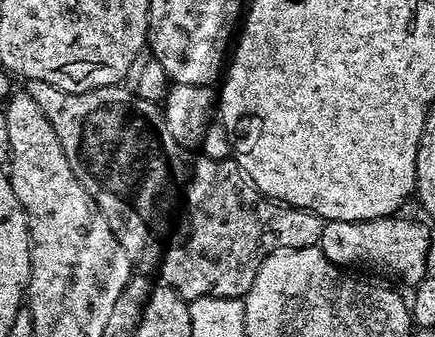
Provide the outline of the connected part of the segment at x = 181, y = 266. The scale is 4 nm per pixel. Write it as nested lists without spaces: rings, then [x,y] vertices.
[[[36,79],[26,80],[25,90],[29,97],[41,107],[41,113],[49,117],[49,125],[53,125],[53,133],[57,133],[57,141],[61,141],[61,149],[65,153],[65,161],[69,161],[69,169],[85,185],[89,197],[101,209],[105,221],[109,221],[109,229],[121,241],[121,249],[131,258],[132,264],[139,267],[144,276],[154,277],[158,282],[171,287],[188,301],[200,299],[201,297],[213,297],[214,299],[242,299],[246,295],[249,285],[253,285],[253,277],[257,277],[257,269],[261,269],[261,261],[269,257],[277,249],[301,249],[302,247],[314,247],[319,242],[323,232],[324,219],[317,213],[306,211],[304,207],[291,207],[288,203],[280,203],[269,199],[252,185],[247,174],[236,163],[234,158],[210,159],[199,154],[198,151],[188,151],[187,148],[177,142],[173,133],[169,133],[169,125],[163,116],[162,106],[153,101],[141,101],[133,93],[129,93],[126,86],[116,85],[114,87],[98,87],[85,93],[69,93],[57,89],[57,85],[49,85],[49,81],[37,81]]]

